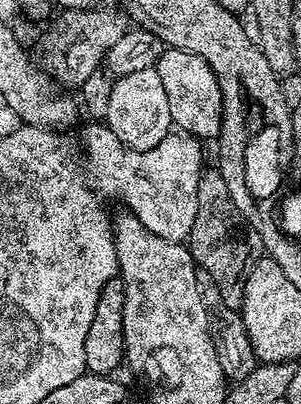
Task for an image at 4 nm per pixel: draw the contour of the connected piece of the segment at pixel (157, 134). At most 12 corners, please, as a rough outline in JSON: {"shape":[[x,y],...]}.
{"shape":[[157,69],[115,77],[105,125],[133,150],[171,133]]}

